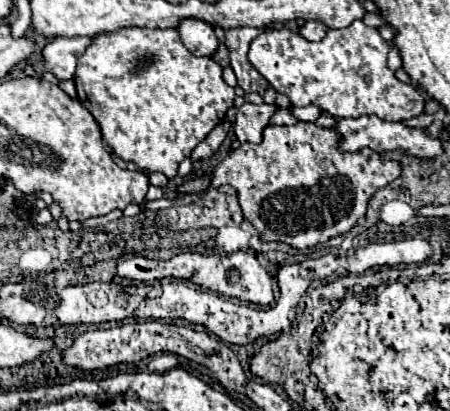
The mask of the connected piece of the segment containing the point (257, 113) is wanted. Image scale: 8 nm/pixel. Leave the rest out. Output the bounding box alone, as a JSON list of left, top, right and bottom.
[234,104,278,142]

